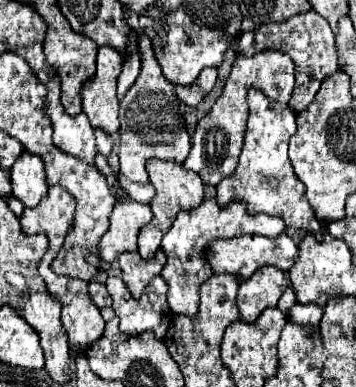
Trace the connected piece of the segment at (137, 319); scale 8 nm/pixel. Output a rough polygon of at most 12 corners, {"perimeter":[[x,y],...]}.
{"perimeter":[[108,277],[120,331],[164,337],[172,317],[166,279],[154,277],[134,299],[120,277]]}

